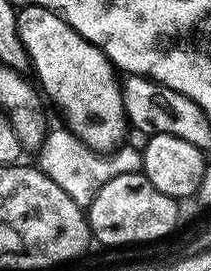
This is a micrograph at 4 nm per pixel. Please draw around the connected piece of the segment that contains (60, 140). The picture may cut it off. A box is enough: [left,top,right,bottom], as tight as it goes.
[36,128,142,208]

